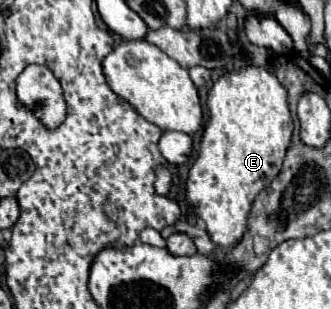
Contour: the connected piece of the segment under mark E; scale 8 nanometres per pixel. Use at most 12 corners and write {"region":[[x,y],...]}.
{"region":[[265,68],[223,74],[187,202],[217,246],[247,232],[293,136]]}

